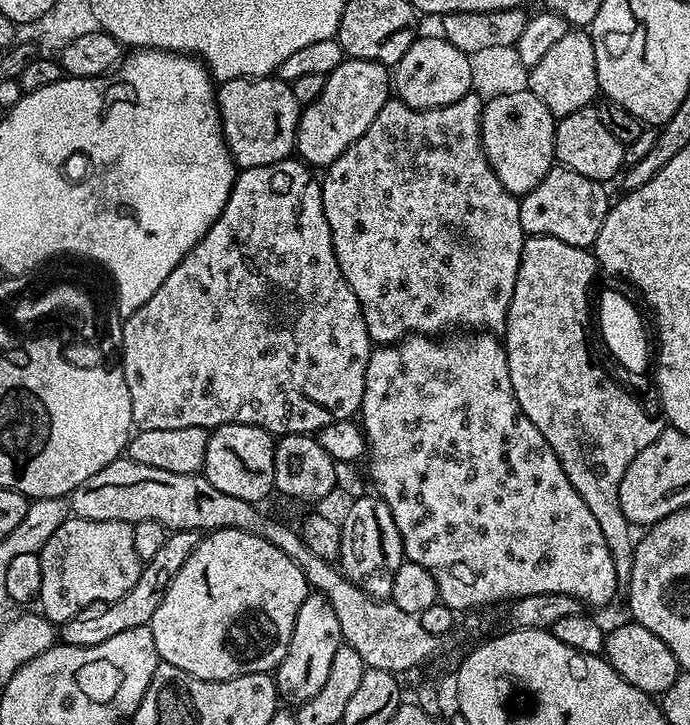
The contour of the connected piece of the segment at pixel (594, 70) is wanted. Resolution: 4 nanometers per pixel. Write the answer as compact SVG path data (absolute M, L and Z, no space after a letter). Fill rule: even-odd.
M570 30L562 34L562 39L554 42L554 47L542 57L538 66L530 69L527 76L527 91L535 94L538 102L542 102L542 106L546 106L552 116L559 118L574 114L574 110L589 107L600 92L598 66L594 62L594 42L591 35L584 30Z

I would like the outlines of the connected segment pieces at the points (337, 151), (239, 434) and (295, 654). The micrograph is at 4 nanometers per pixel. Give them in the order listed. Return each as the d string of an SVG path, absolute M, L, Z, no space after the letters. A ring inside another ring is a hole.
M346 58L329 72L322 94L314 102L303 105L296 131L295 155L303 163L320 170L327 169L350 147L378 115L378 110L390 99L390 72L385 65L369 60Z
M223 424L211 429L206 442L206 462L202 475L208 479L210 486L222 490L222 494L230 494L233 498L242 498L253 502L261 502L274 492L274 450L276 440L273 433L253 424Z
M309 591L302 606L298 606L298 618L294 618L294 634L290 634L290 646L286 650L286 658L282 658L282 662L274 669L279 699L283 703L285 700L286 703L292 704L288 706L299 706L310 702L310 698L314 698L318 694L318 690L322 690L327 676L330 675L334 653L340 649L341 643L342 637L338 626L338 617L334 614L334 606L330 606L330 602L321 592Z

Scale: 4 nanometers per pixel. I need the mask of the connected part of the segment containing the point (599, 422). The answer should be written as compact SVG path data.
M528 236L522 246L518 278L514 282L514 298L510 298L510 310L506 314L506 322L502 329L502 343L508 355L510 382L514 382L514 394L518 398L518 406L522 406L526 418L530 418L530 422L534 422L534 426L538 426L538 434L542 434L542 438L546 438L546 442L550 446L550 450L554 450L566 478L570 478L570 486L574 486L574 490L578 490L582 502L586 502L590 514L594 514L598 527L602 529L602 538L606 538L610 558L614 558L614 574L616 575L617 585L626 586L630 582L631 571L634 570L636 540L634 535L632 536L633 525L629 524L626 514L622 514L622 504L618 502L618 486L622 486L622 474L626 474L626 466L630 466L630 462L634 462L634 458L638 458L638 454L642 454L642 450L646 450L646 446L650 446L650 442L654 442L654 438L658 438L658 434L664 431L666 424L663 419L657 418L655 420L626 389L619 388L592 361L592 356L588 353L588 287L591 286L596 272L598 273L596 258L589 249L570 246L570 242L558 242L558 238L550 238L549 236Z

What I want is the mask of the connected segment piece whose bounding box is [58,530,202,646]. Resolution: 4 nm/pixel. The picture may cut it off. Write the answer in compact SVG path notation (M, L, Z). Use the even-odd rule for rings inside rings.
M169 531L166 542L162 542L161 548L158 549L158 554L154 554L154 558L141 567L138 582L134 582L134 586L130 586L130 590L126 590L126 594L122 594L122 598L112 604L91 604L86 606L86 610L79 616L59 625L59 643L70 646L98 646L98 642L107 642L109 638L122 634L122 630L134 630L143 624L151 625L154 610L162 606L162 598L170 582L174 582L174 574L182 570L186 558L194 554L201 539L201 533L198 532Z

